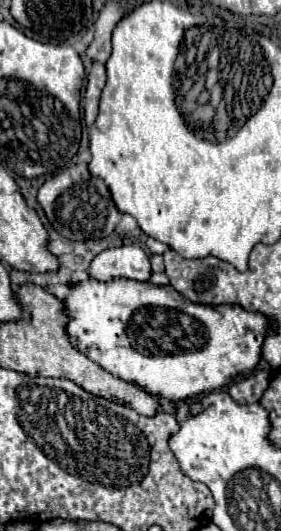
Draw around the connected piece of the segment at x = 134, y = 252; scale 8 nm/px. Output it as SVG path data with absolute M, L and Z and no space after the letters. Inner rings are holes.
M125 245L125 247L101 251L93 259L89 267L89 275L97 281L113 281L119 277L149 281L151 263L147 253L139 245Z

